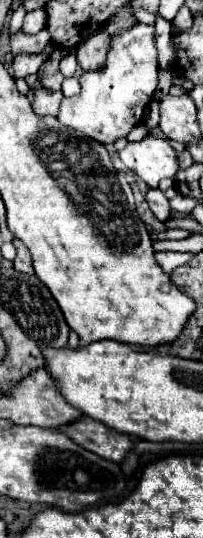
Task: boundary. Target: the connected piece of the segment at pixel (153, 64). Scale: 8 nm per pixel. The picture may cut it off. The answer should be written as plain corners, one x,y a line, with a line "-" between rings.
139,23
133,29
115,35
107,61
101,69
81,75
81,93
65,97
59,111
59,123
89,135
91,139
109,145
143,121
145,107
157,89
157,49
153,41
153,27

